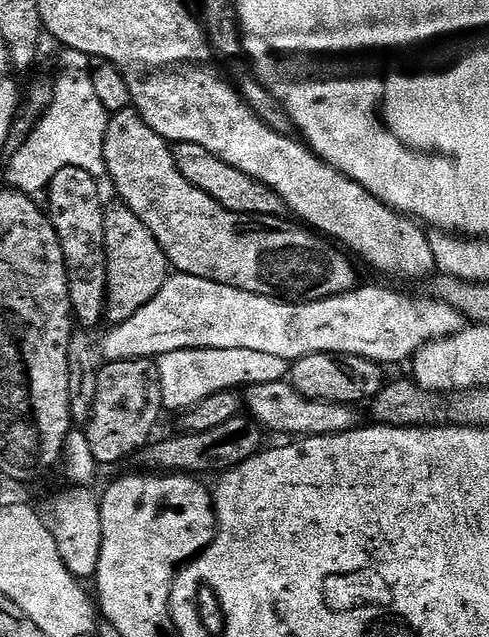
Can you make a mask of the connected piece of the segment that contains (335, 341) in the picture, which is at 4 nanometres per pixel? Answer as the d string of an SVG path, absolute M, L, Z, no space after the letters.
M174 273L164 281L160 293L156 293L156 297L152 297L152 301L148 301L148 305L144 305L144 309L132 313L132 317L128 317L128 321L117 323L109 328L110 332L103 337L102 343L100 339L100 355L103 360L111 359L114 362L111 364L126 365L131 361L154 361L164 353L176 353L184 349L252 349L256 353L272 353L272 357L280 357L284 361L293 361L305 355L355 355L356 357L371 359L383 365L402 363L405 359L406 362L413 360L414 355L425 343L452 337L456 333L460 333L462 328L467 326L468 323L465 317L460 313L456 313L456 309L452 309L452 305L444 305L444 301L440 301L439 299L421 298L413 299L410 295L401 295L400 292L389 291L386 287L365 287L365 285L359 285L353 291L337 295L331 299L321 299L315 303L287 303L284 299L273 299L272 297L264 297L256 293L248 293L244 289L236 289L232 285L208 281L204 277L192 277L191 275Z

